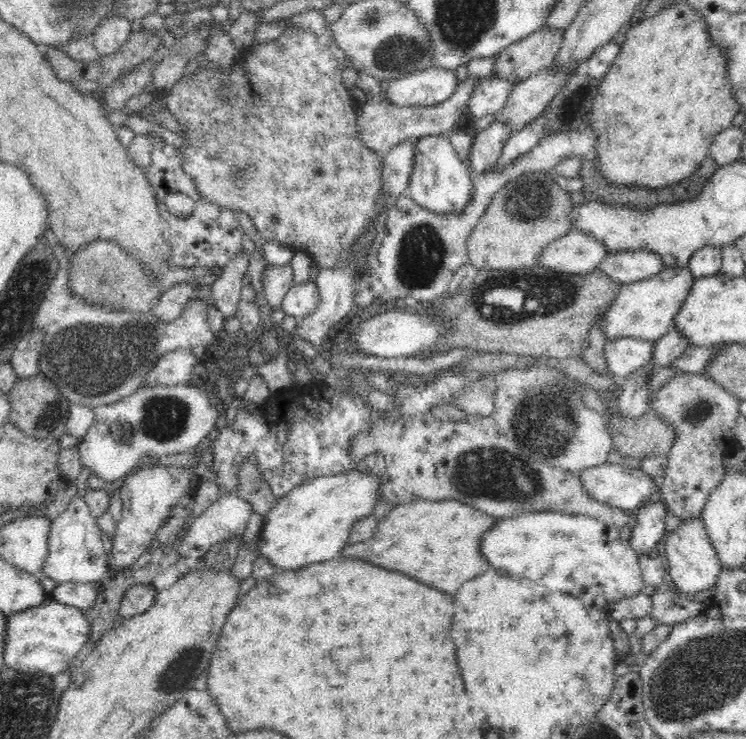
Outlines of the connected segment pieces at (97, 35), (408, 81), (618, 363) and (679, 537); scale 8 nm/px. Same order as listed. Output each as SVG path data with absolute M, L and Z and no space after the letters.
M120 16L103 18L93 30L92 44L101 56L111 55L118 51L132 34L132 21Z
M430 67L383 83L383 100L396 106L434 106L456 90L456 72Z
M632 337L610 339L605 344L605 360L610 374L626 380L653 359L655 341Z
M700 517L683 520L678 527L666 535L662 547L668 559L669 575L682 594L695 595L717 584L723 566Z

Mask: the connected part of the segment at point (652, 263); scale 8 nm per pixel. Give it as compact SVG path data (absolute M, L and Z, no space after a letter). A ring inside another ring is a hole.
M638 250L635 252L608 253L599 266L610 281L624 284L639 282L654 276L666 268L660 255L651 251Z

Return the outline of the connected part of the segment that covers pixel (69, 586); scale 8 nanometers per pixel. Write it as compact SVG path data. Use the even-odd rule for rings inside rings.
M64 582L57 584L49 599L86 611L90 606L94 606L102 586L95 583Z

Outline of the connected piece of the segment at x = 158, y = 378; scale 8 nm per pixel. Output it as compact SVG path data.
M178 349L163 354L149 370L148 387L175 386L195 381L196 356L188 349Z

